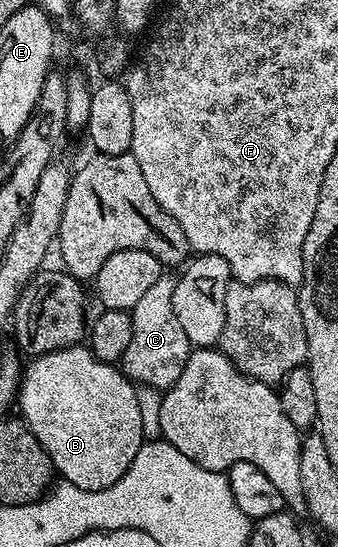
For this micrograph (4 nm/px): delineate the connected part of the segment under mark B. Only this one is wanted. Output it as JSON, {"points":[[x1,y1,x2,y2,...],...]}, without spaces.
{"points":[[75,346,65,348,64,350,56,350,49,352,43,356,33,357,29,361,30,365,25,365,24,371,20,376,18,386,18,394,16,397,16,408,19,408,21,419,26,421,26,427,30,433,40,442,40,446,44,446,44,450,48,454,48,458,54,464,54,471,65,483,76,486,80,490,88,490,95,492,96,490,104,490,108,486,112,486,116,482,120,482,122,475,128,470,128,466,132,466,132,458,136,458,136,450,140,450,140,446,144,443,140,422,140,409,137,405,138,388,131,380,122,373,121,367,113,364,105,364,100,358,96,358,96,354,90,351,86,346]]}

